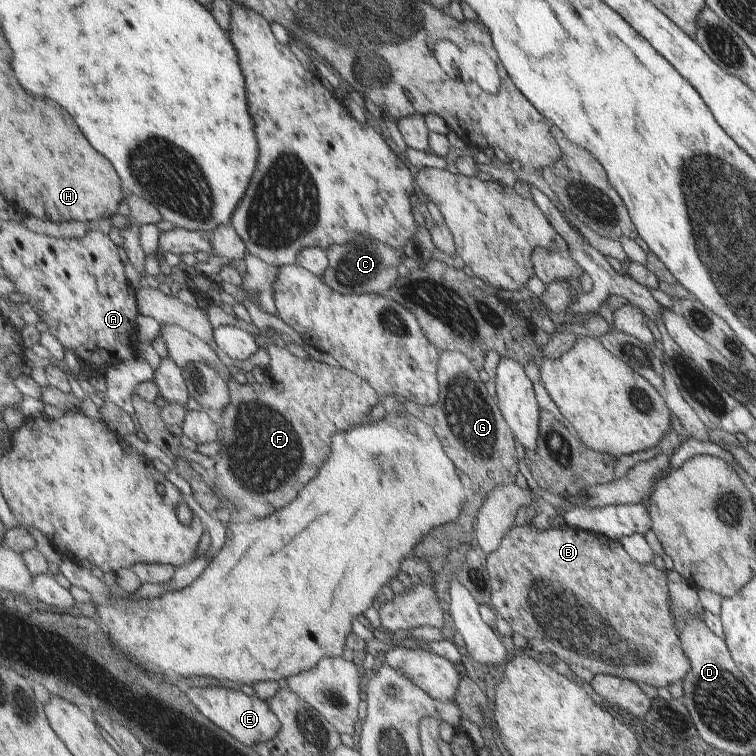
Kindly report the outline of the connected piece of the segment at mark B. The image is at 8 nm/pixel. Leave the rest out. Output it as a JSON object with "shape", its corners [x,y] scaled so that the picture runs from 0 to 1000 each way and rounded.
{"shape":[[[702,692],[676,696],[663,713],[659,724],[643,734],[643,753],[646,759],[646,771],[648,772],[648,802],[652,802],[652,812],[659,812],[677,831],[679,835],[689,841],[698,844],[713,844],[716,849],[724,852],[730,860],[730,866],[751,876],[769,876],[769,881],[779,881],[779,889],[784,893],[799,892],[808,893],[820,898],[829,898],[837,902],[853,902],[864,910],[888,907],[890,903],[902,902],[902,897],[910,890],[911,874],[899,856],[899,845],[894,840],[897,823],[890,823],[890,816],[884,806],[884,776],[880,770],[878,758],[866,753],[860,745],[849,747],[840,743],[825,728],[824,724],[804,713],[796,706],[787,706],[779,701],[753,698],[753,694],[745,693],[738,697],[721,698],[710,701]]]}

